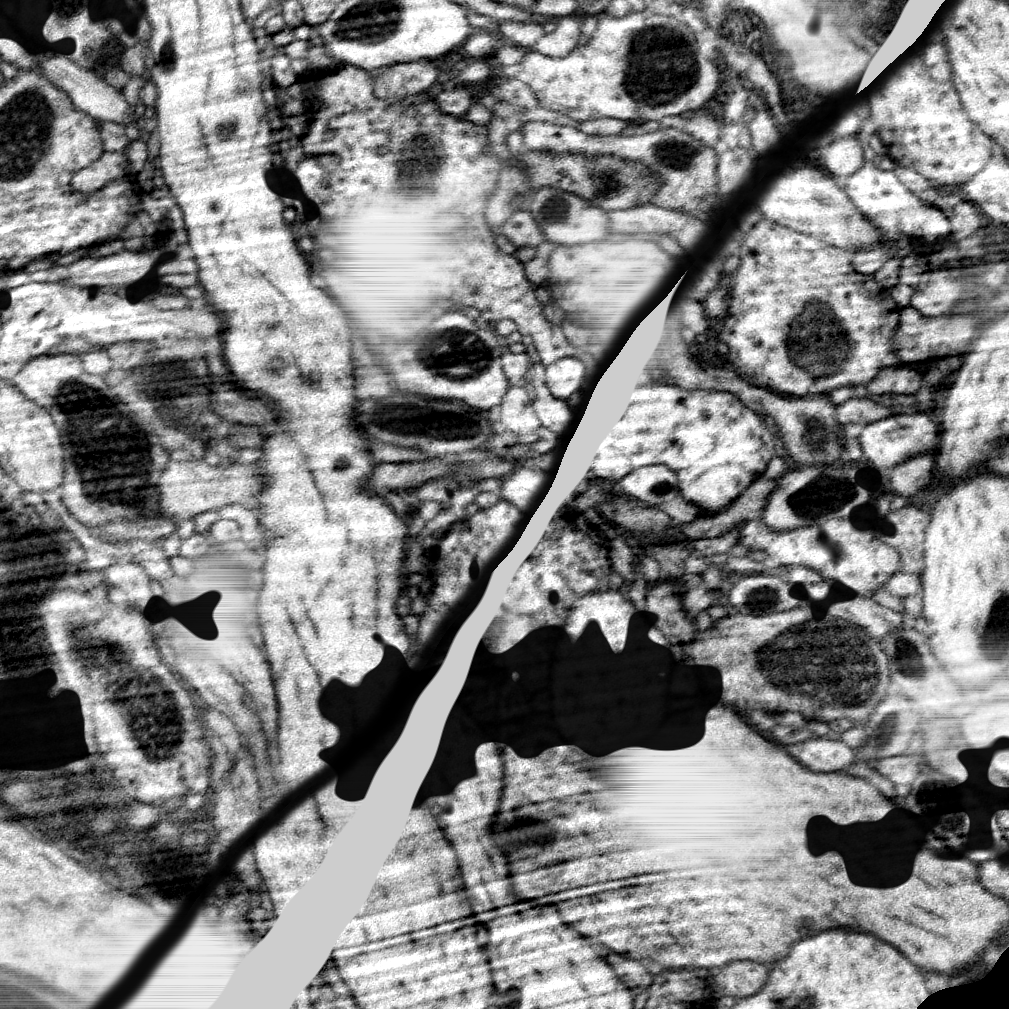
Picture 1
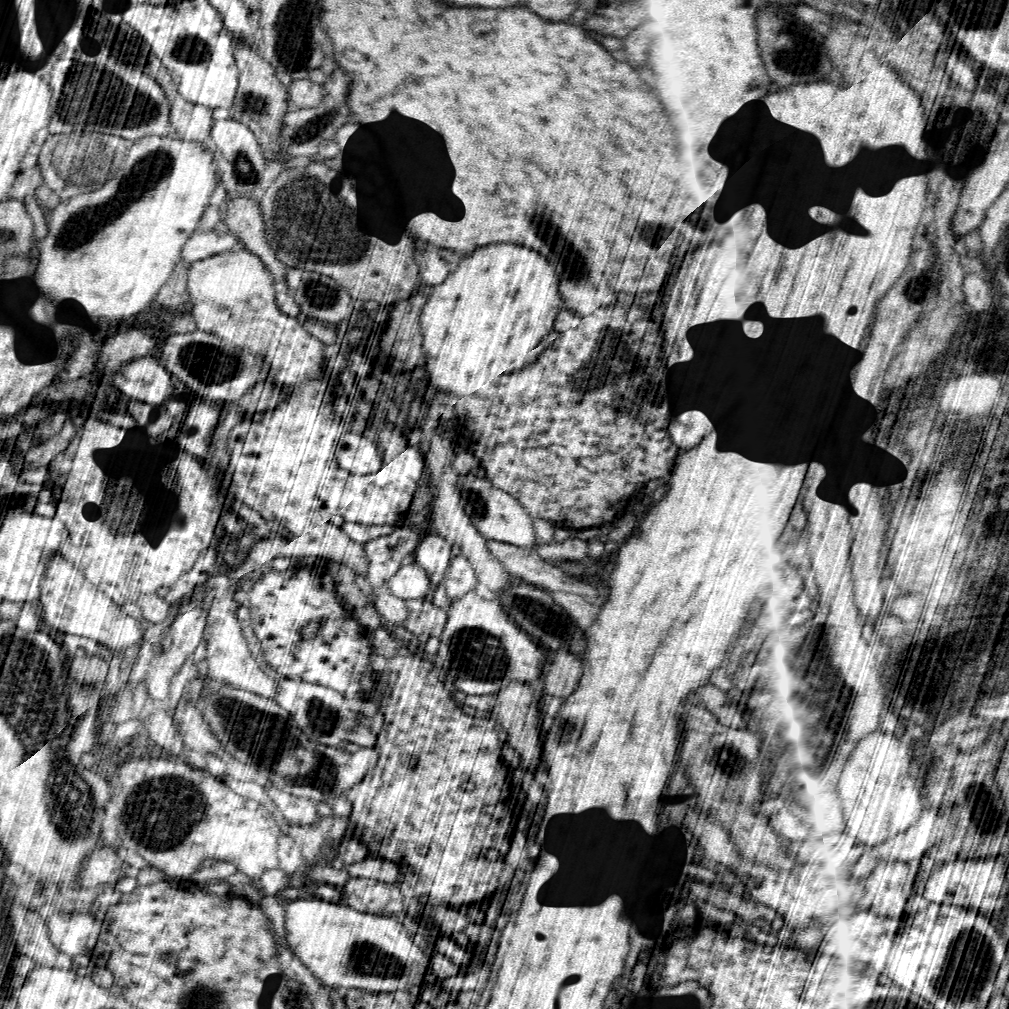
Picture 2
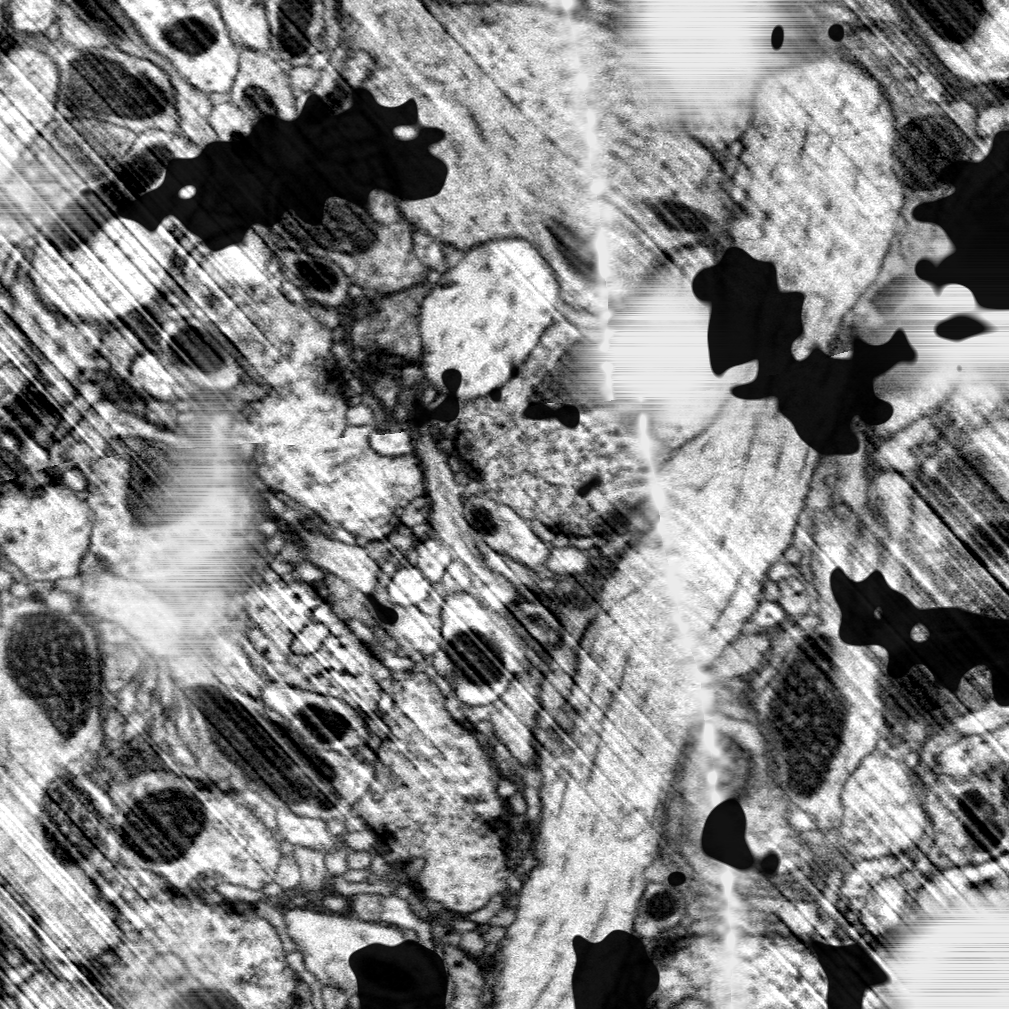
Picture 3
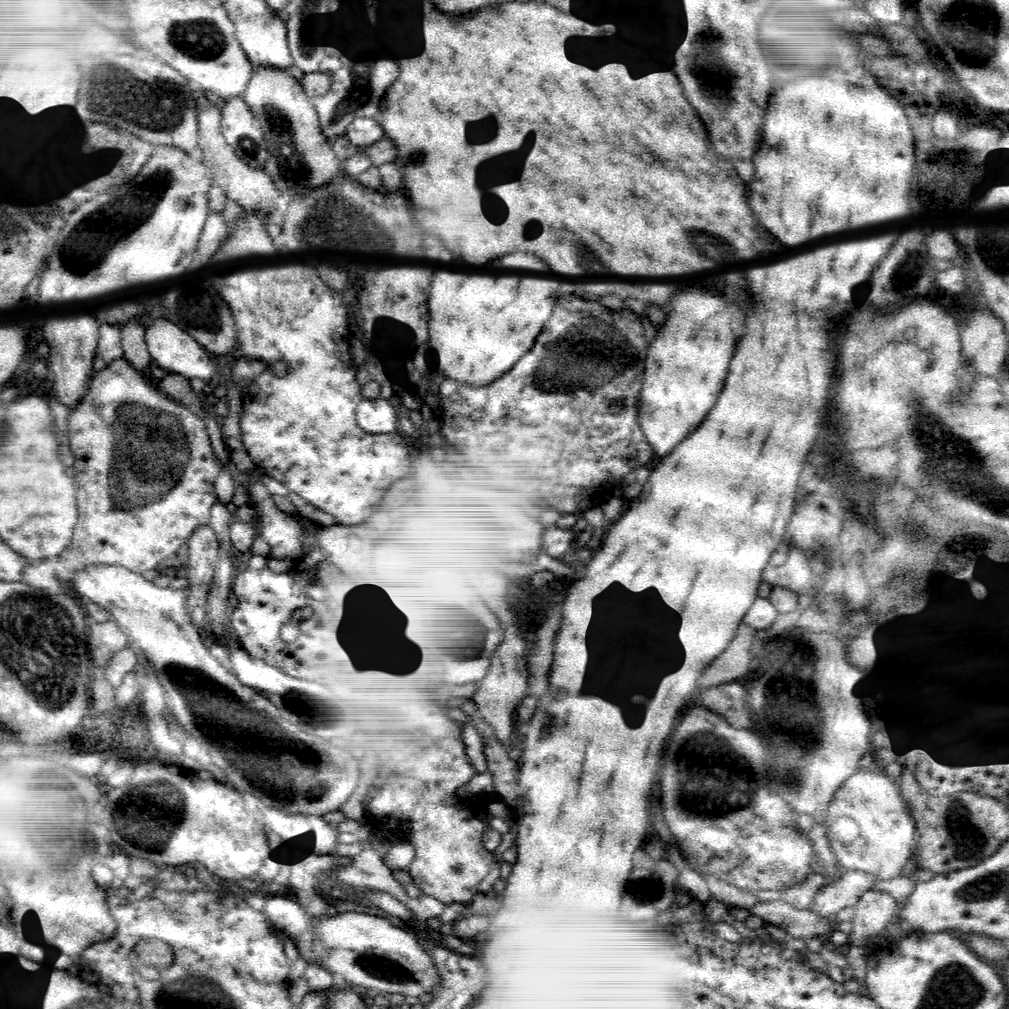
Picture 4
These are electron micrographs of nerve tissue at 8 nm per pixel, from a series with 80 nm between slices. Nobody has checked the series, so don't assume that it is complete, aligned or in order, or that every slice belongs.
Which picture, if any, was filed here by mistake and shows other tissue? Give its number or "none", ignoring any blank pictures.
none

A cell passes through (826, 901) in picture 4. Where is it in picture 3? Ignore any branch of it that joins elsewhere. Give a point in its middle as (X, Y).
(858, 882)

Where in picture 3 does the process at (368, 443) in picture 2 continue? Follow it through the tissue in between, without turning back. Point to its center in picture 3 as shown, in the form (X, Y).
(395, 439)

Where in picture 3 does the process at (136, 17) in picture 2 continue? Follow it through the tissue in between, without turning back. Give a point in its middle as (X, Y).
(181, 22)

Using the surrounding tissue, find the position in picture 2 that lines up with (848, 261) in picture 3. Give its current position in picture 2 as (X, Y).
(877, 245)

